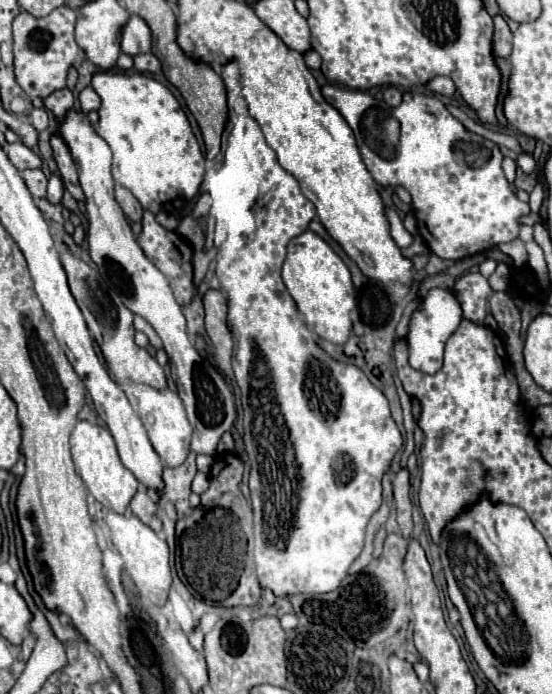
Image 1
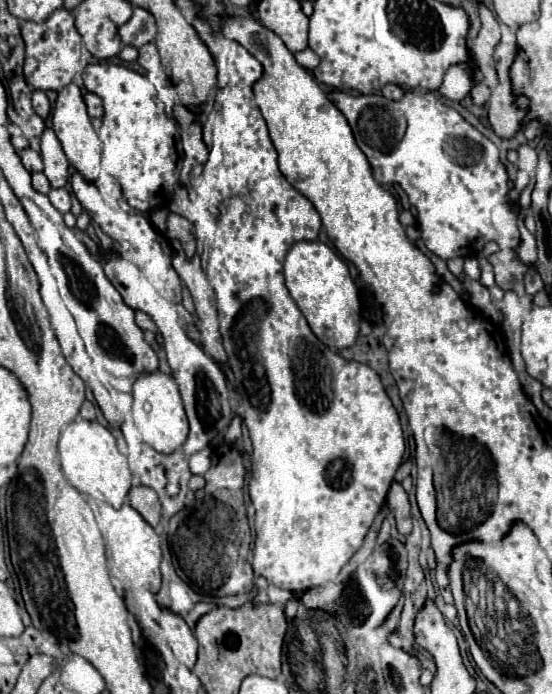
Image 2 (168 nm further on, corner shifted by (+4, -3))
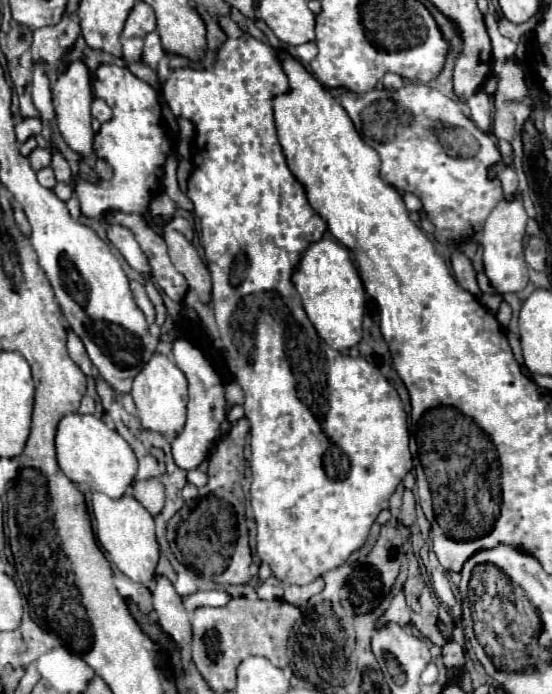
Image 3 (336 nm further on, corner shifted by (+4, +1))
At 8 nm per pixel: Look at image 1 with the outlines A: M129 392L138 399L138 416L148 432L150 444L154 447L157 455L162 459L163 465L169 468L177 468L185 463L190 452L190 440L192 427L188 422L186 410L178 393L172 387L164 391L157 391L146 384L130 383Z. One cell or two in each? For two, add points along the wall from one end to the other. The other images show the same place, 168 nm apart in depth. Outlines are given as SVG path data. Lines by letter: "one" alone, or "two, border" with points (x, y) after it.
A: one

